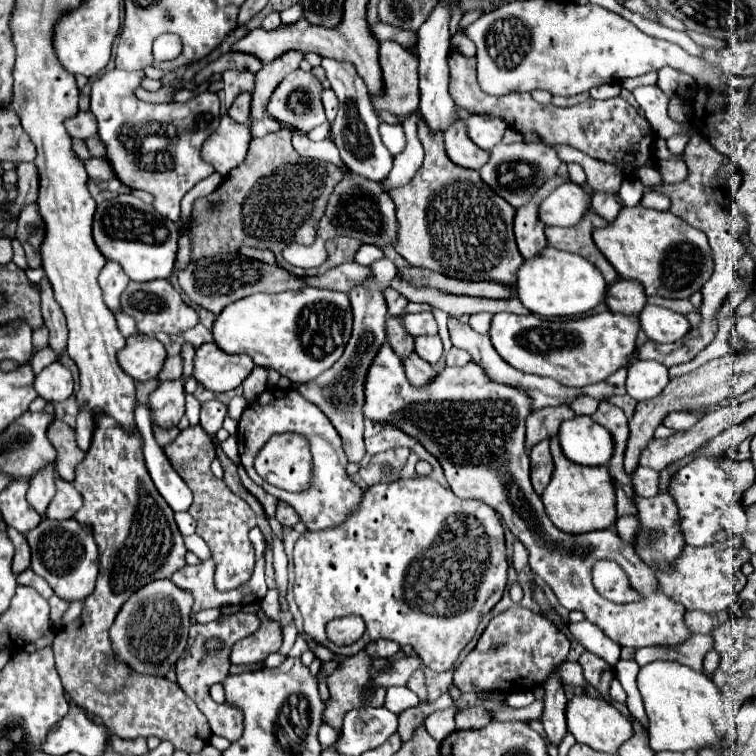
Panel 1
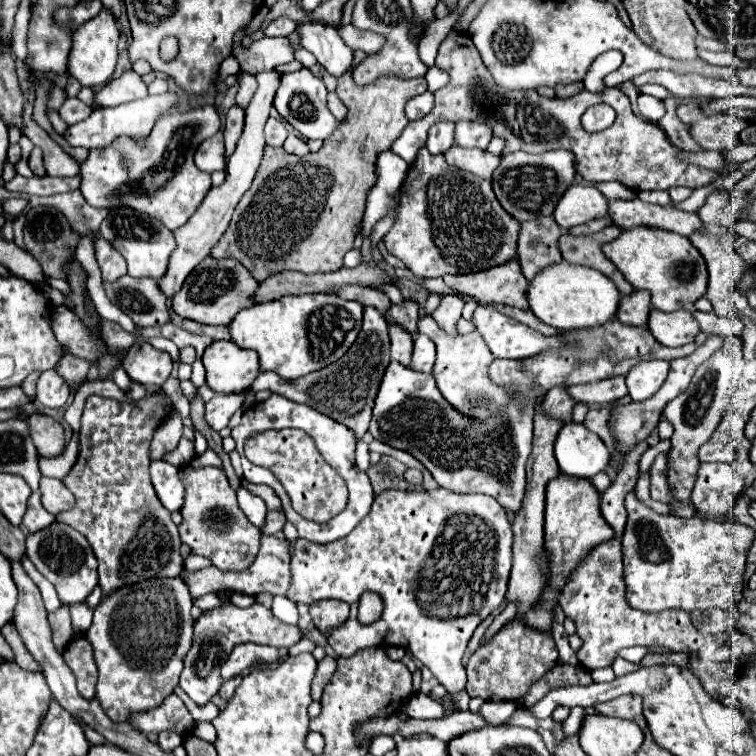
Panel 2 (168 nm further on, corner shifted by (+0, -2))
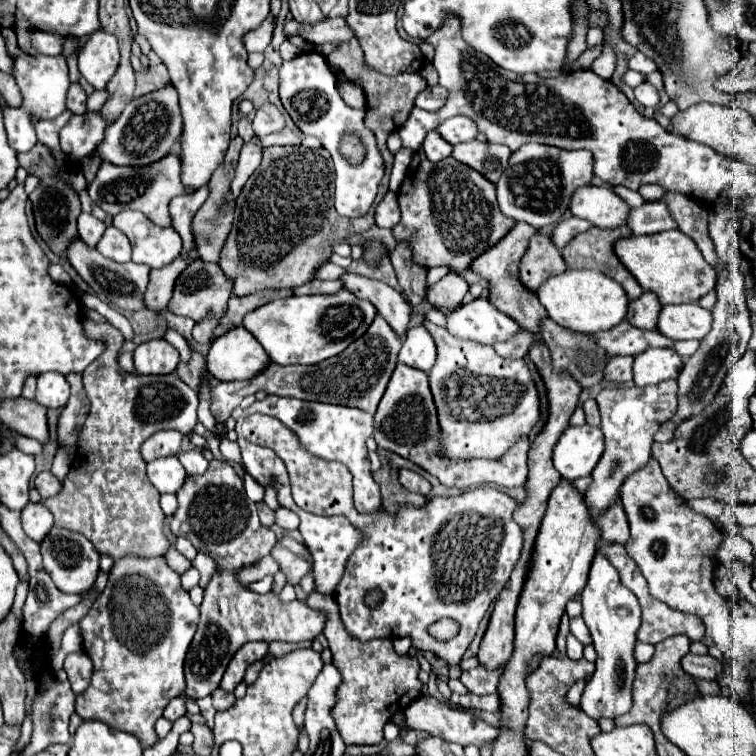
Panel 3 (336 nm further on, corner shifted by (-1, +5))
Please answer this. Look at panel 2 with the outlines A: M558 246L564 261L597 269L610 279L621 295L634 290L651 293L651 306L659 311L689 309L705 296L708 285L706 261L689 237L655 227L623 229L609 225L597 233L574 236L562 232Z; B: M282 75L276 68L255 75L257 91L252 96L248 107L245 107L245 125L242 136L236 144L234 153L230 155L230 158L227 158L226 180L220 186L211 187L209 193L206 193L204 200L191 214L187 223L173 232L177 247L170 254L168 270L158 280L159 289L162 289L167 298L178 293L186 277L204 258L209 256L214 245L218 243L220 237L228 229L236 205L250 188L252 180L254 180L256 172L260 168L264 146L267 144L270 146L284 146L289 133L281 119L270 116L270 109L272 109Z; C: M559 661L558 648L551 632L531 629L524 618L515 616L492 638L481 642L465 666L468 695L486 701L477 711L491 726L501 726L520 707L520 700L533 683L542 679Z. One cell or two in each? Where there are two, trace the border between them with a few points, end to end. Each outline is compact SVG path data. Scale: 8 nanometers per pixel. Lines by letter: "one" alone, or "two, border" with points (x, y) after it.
A: two, border (621, 230), (600, 248), (634, 289)
B: two, border (270, 116), (264, 126), (264, 142), (266, 144)
C: two, border (486, 702), (497, 700), (519, 702)

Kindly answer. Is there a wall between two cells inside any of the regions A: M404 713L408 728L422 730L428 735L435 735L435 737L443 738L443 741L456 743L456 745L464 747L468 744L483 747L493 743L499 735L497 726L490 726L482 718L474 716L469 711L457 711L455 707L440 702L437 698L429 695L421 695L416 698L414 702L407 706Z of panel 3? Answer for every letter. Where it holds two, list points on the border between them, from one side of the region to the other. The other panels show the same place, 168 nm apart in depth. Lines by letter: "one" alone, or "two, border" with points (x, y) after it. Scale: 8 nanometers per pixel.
A: one

